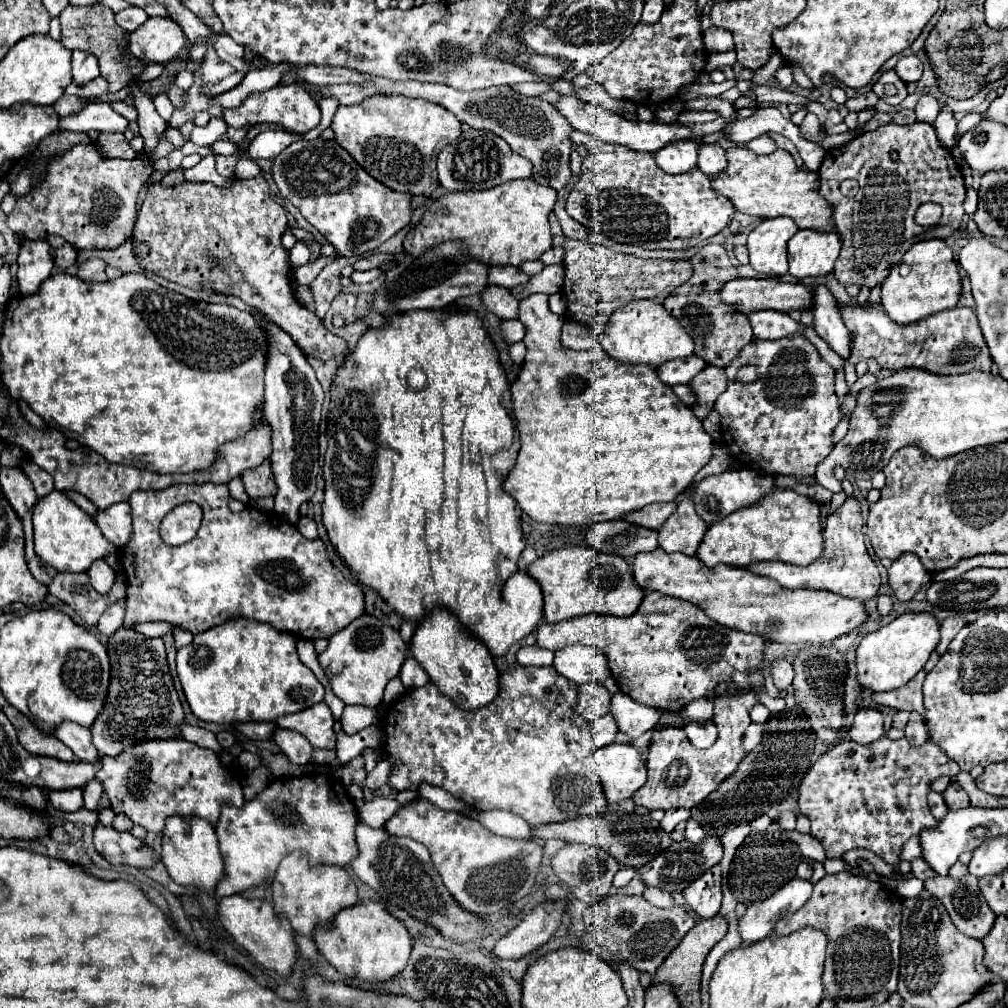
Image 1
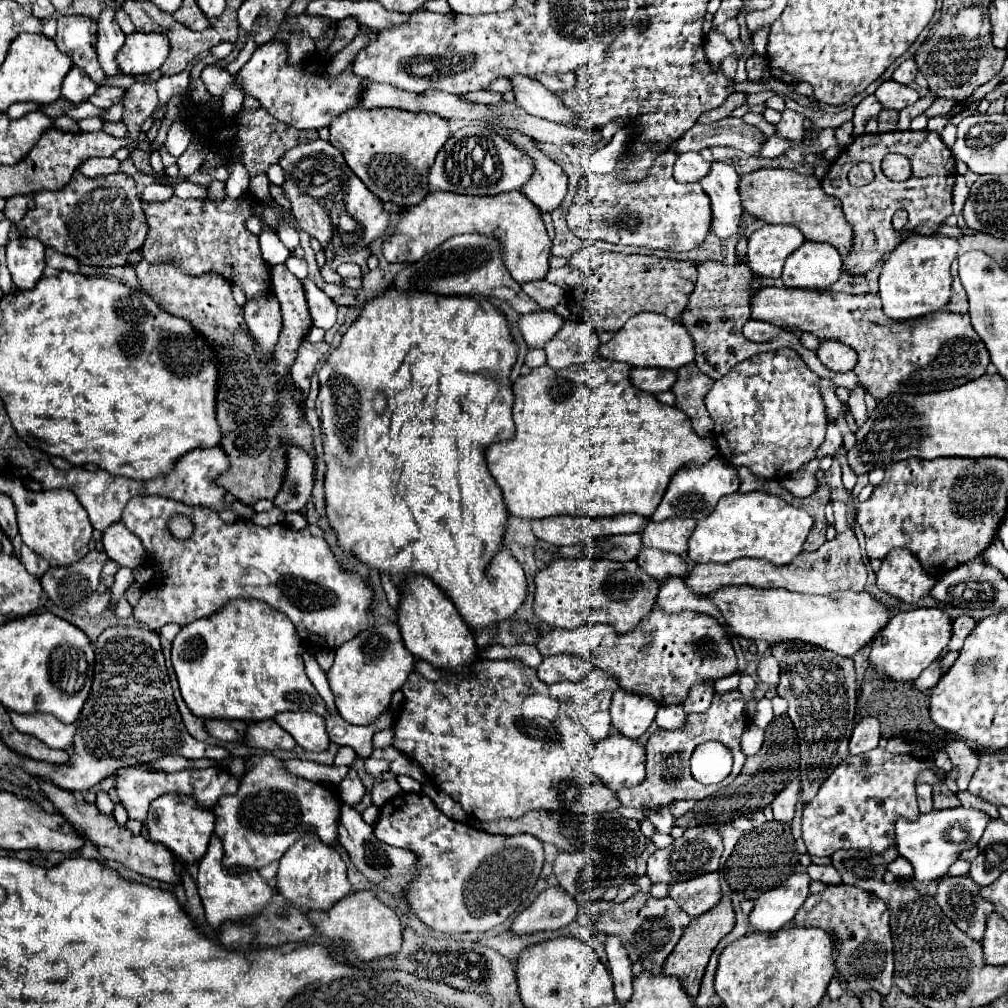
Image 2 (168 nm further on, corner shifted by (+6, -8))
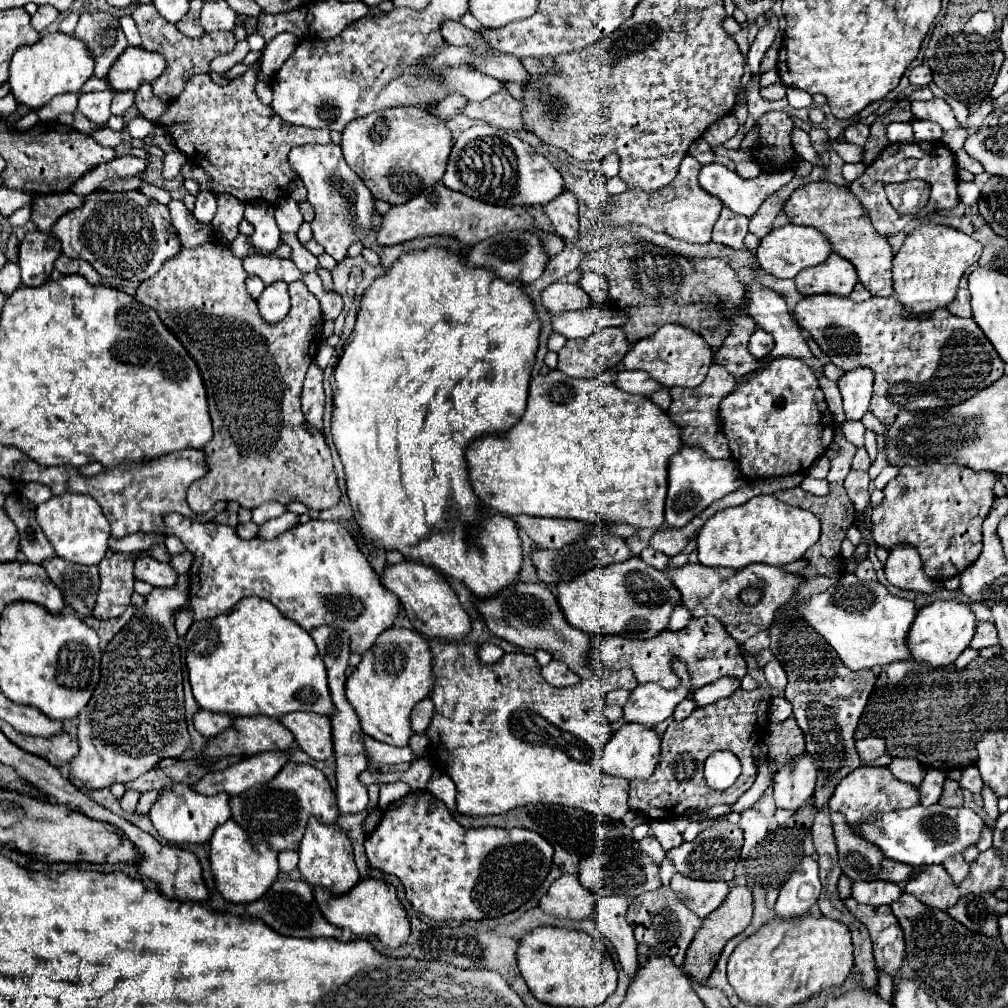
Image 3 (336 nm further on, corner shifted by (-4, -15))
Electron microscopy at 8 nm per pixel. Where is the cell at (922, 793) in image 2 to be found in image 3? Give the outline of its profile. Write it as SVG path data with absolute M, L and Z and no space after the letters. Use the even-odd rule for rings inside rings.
M928 770L926 772L926 778L922 780L922 784L918 786L918 792L920 792L920 804L922 806L934 806L938 804L938 798L942 794L942 784L946 780L946 774L942 770Z

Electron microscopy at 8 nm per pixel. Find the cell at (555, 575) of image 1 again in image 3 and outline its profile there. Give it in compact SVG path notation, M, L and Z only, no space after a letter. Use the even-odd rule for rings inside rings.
M630 556L626 562L588 570L570 582L558 584L558 602L566 620L590 636L616 634L630 640L646 640L668 628L670 614L680 606L682 598L670 578L666 584L666 572L652 568L638 556Z

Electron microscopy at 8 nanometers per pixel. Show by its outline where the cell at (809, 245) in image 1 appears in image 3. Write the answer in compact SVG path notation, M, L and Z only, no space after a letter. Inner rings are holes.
M832 252L828 260L814 268L806 268L796 276L798 292L804 296L814 294L838 294L848 296L854 286L858 284L858 274L854 264L850 264L846 258Z

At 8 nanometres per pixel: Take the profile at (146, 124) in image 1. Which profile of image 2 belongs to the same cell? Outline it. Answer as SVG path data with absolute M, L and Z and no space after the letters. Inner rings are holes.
M112 9L102 11L102 15L98 19L96 49L98 49L98 61L100 61L100 65L102 65L102 69L108 77L122 75L122 71L118 67L118 61L116 61L116 53L124 45L124 39L126 39L124 33L120 31L120 27L114 21L114 11Z

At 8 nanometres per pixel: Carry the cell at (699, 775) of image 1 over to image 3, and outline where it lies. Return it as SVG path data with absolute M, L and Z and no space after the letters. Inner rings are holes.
M756 688L752 692L748 690L736 690L732 696L716 700L706 706L698 706L688 718L680 722L672 722L666 732L662 734L662 752L660 752L660 762L650 778L644 780L634 780L630 782L630 810L640 812L652 820L666 820L666 818L676 818L684 816L686 812L692 810L708 810L718 804L734 804L756 780L756 760L752 756L752 748L762 742L762 732L768 732L768 700L772 698L770 688ZM718 750L728 750L736 754L736 758L742 764L742 772L736 780L734 786L726 790L712 790L706 780L704 780L704 762L710 754Z

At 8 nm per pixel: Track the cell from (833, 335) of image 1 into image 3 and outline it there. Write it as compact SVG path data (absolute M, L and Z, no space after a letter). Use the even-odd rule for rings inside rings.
M856 368L852 372L846 372L838 380L838 388L844 398L846 420L862 420L862 416L870 410L870 398L872 398L870 368Z

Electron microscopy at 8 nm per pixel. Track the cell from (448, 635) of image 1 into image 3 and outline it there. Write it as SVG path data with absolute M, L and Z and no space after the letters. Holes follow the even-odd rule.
M402 560L398 564L386 564L380 584L394 592L398 600L402 602L402 608L406 610L406 616L410 618L412 626L426 638L430 636L442 636L442 638L452 638L460 640L470 632L470 616L466 610L460 606L458 596L450 588L448 580L436 572L432 566L426 566L422 562L412 562L412 560Z

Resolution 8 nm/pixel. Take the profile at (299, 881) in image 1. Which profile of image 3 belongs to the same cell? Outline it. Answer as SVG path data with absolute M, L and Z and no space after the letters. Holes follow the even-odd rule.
M310 816L298 852L300 852L298 870L302 874L302 880L306 880L310 886L324 886L324 888L332 890L334 894L344 894L360 878L358 868L354 864L352 842L338 824L322 824L318 818Z

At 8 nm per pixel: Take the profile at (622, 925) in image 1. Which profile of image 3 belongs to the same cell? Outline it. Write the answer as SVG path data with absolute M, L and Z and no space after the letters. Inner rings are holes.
M660 886L654 892L636 896L628 908L628 920L638 942L638 954L670 956L678 966L682 966L686 948L690 946L696 930L702 926L702 920L682 904L670 886Z

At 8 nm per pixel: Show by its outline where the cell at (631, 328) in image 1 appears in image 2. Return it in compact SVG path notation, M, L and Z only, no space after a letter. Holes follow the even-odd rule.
M636 313L606 345L600 345L598 351L604 359L624 361L632 367L662 367L676 371L694 361L694 341L684 325L678 319L660 317L658 313Z

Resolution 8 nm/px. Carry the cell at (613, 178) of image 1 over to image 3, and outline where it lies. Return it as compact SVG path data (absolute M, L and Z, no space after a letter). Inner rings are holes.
M688 154L680 164L680 172L678 172L676 180L668 188L656 190L656 192L626 190L624 194L612 196L610 206L608 206L610 212L606 214L606 222L610 222L612 226L632 224L632 222L646 224L656 232L666 232L666 234L686 240L686 242L696 242L696 244L710 242L712 226L720 216L722 202L716 196L708 194L704 188L700 188L698 172L700 172L698 160Z

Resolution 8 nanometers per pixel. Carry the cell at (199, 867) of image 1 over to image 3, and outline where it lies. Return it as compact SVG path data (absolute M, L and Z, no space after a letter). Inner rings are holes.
M178 782L164 786L156 798L156 802L150 808L150 820L158 834L170 842L170 844L206 844L210 840L210 834L216 826L224 824L230 818L230 806L228 806L228 794L216 794L206 796L196 792L190 784Z

